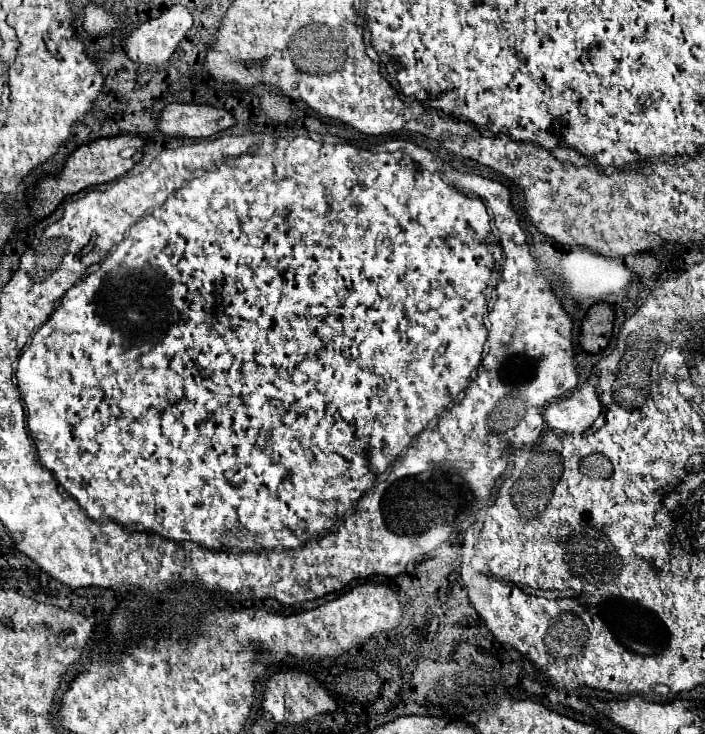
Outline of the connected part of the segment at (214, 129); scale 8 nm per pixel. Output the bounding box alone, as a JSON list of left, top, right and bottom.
[158,104,234,138]

